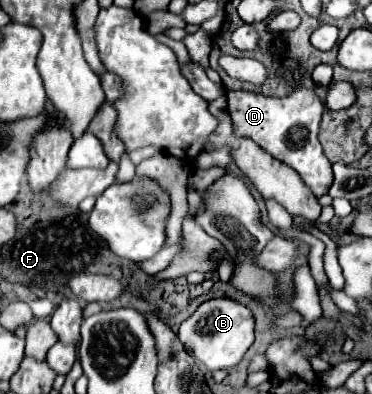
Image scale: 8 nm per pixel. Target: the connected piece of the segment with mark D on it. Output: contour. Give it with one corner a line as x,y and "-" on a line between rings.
297,89
283,99
273,99
249,91
231,91
227,93
227,111
233,121
235,137
249,137
263,151
293,167
301,175
303,183
313,191
313,195
321,197
329,191
333,183
333,171
331,161
325,157
323,147
317,139
323,103
315,95
315,91

